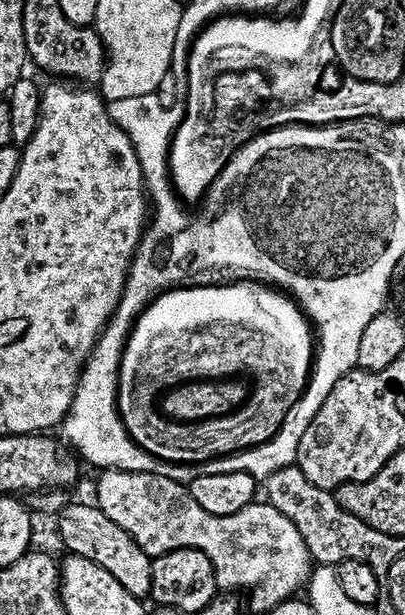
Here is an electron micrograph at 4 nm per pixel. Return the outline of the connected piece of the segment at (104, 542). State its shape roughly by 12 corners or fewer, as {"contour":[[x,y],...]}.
{"contour":[[65,504],[69,554],[106,567],[130,595],[152,592],[152,558],[100,506]]}

